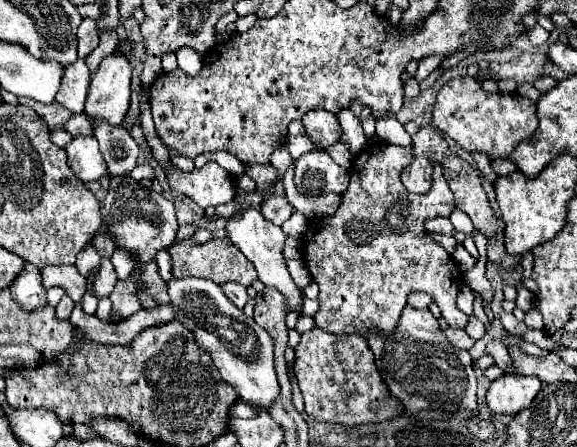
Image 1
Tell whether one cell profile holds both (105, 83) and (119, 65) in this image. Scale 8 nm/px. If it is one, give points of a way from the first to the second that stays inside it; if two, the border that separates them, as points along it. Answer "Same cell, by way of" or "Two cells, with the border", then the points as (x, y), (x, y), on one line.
Same cell, by way of (108, 76)

